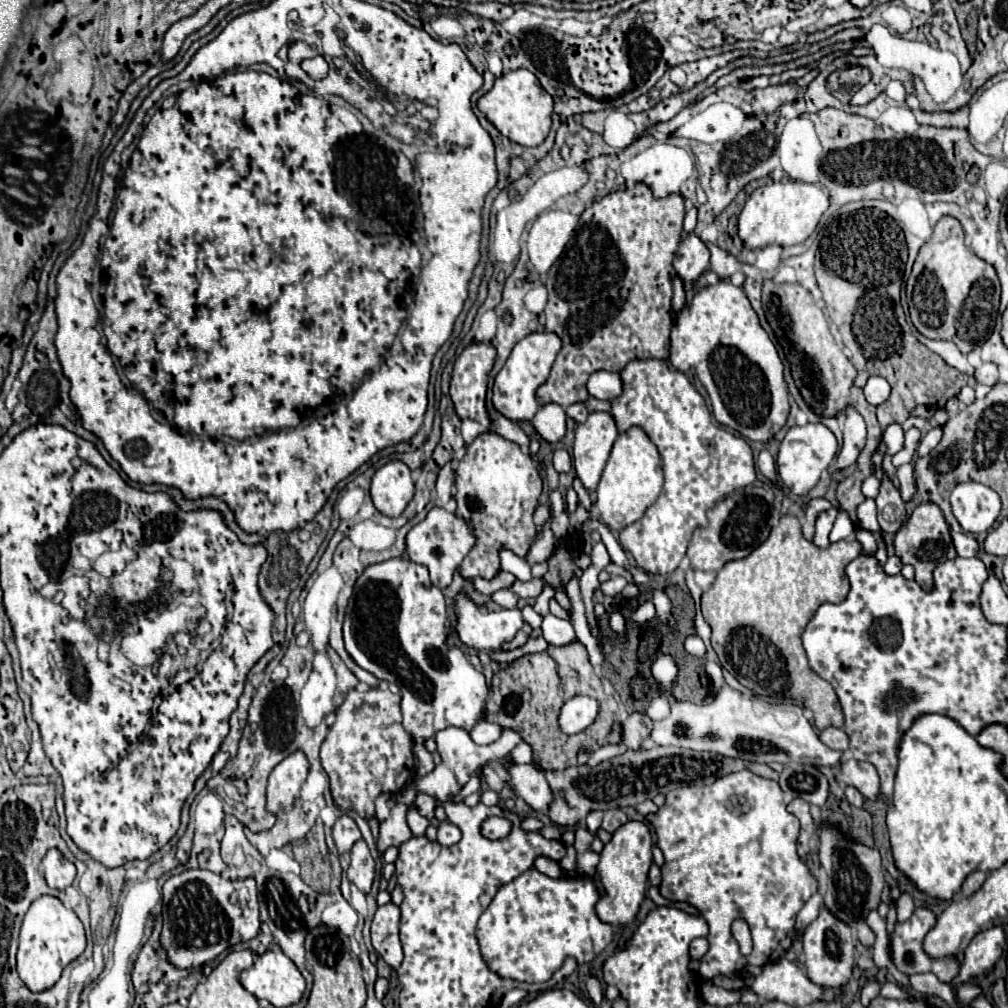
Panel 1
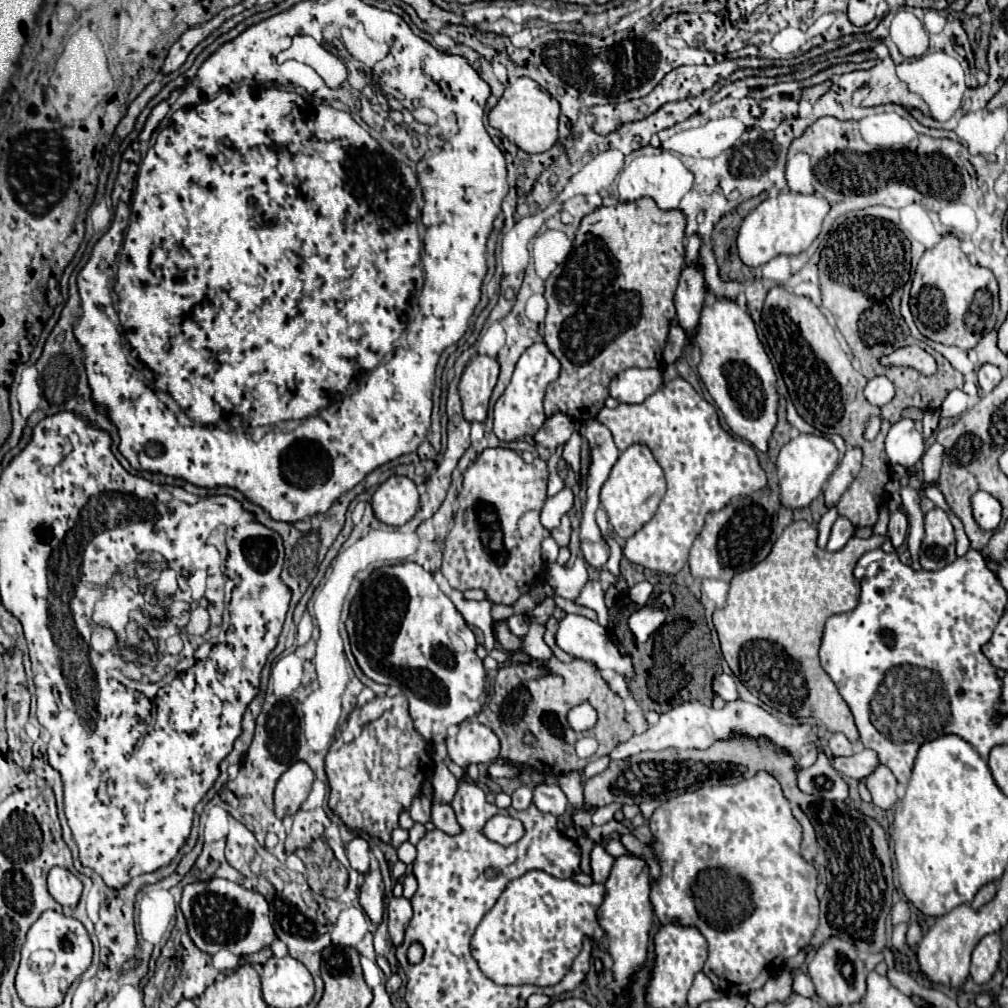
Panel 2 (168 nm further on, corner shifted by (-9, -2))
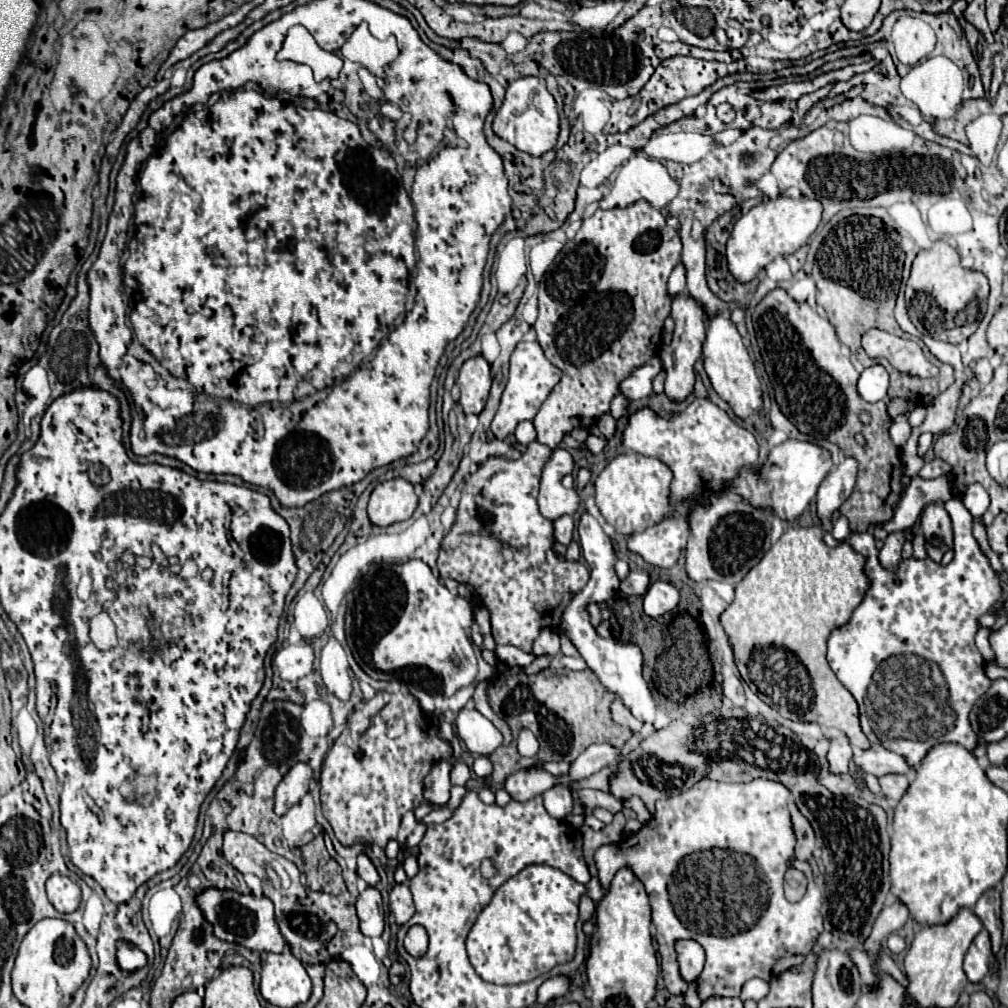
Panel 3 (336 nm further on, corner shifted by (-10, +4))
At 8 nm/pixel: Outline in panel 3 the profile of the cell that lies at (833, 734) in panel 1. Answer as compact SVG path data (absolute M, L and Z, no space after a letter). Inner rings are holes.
M840 734L836 738L830 740L830 750L828 750L828 762L830 762L830 770L836 774L848 772L848 764L852 758L852 746L848 742L848 736Z

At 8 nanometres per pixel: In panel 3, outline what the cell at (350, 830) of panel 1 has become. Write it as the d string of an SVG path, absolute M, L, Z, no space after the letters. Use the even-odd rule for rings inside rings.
M360 854L360 856L358 856L358 870L356 870L356 872L358 872L360 878L364 878L370 886L376 886L378 880L380 880L380 876L378 876L372 860L370 860L366 854Z

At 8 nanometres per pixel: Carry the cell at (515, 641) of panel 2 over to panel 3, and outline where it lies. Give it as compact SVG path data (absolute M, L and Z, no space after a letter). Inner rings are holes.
M530 442L522 458L518 460L490 456L490 460L482 462L478 470L466 480L456 510L456 522L450 528L448 536L444 536L438 556L440 578L454 578L456 582L474 586L478 602L490 610L492 636L496 644L512 644L526 652L532 652L532 642L538 636L540 628L560 628L564 608L570 604L572 596L586 586L590 578L588 568L580 562L574 562L574 566L550 566L548 562L548 548L552 550L554 544L552 520L544 518L538 512L536 500L542 480L542 468L550 460L550 456L552 450L548 446Z

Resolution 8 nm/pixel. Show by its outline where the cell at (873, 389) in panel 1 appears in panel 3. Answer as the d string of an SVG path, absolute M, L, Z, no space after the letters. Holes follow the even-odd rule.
M880 364L866 368L860 374L860 380L858 380L858 392L866 402L884 400L886 392L888 392L888 372L886 372L886 368L880 366Z

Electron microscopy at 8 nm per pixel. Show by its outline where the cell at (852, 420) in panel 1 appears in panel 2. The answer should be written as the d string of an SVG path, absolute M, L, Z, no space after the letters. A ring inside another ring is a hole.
M847 448L843 460L839 462L837 470L829 476L827 486L825 486L825 506L837 506L841 494L851 486L851 482L855 480L857 472L861 470L861 450L857 448Z

